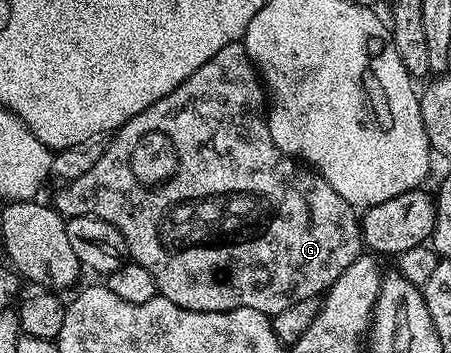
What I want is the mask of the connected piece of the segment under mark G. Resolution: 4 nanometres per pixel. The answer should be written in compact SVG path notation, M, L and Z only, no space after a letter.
M242 41L228 43L228 47L220 47L204 67L196 67L176 91L164 95L152 107L140 111L122 128L117 130L109 138L104 155L94 164L80 179L69 182L63 193L58 193L52 200L52 208L67 219L72 217L95 217L104 223L112 223L120 235L124 235L124 243L130 252L129 260L140 263L147 271L152 271L152 279L156 279L156 287L159 294L168 298L172 303L184 307L188 311L232 311L240 307L248 307L252 311L260 311L267 315L273 315L287 310L294 303L302 299L318 297L325 294L330 284L344 270L352 267L356 258L363 256L362 222L360 213L355 206L350 205L319 173L299 163L294 159L287 159L272 143L270 128L266 122L268 116L268 97L264 92L264 86L260 80L260 74L250 62L250 56Z

